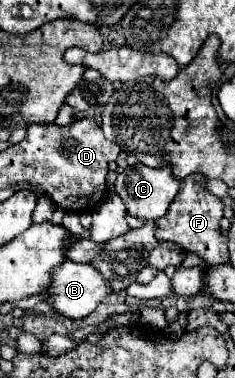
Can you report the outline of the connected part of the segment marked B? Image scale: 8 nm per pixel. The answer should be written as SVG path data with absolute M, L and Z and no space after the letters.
M64 261L52 271L50 301L52 307L72 319L90 315L106 297L110 297L110 283L92 267L92 263Z

